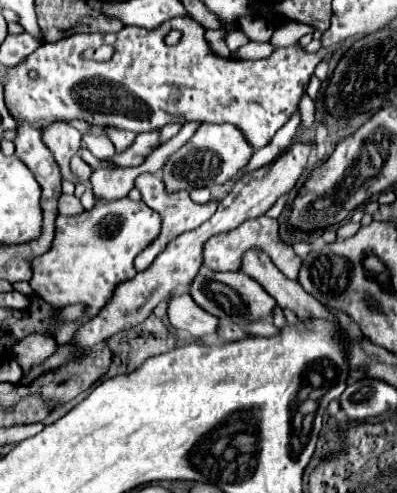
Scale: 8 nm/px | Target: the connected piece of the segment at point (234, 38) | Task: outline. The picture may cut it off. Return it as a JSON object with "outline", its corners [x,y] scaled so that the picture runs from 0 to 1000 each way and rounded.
{"outline":[[[589,63],[589,67],[574,67],[569,75],[564,75],[564,83],[569,83],[569,91],[574,91],[574,99],[579,103],[594,103],[599,95],[610,95],[620,83],[630,83],[610,63]]]}

